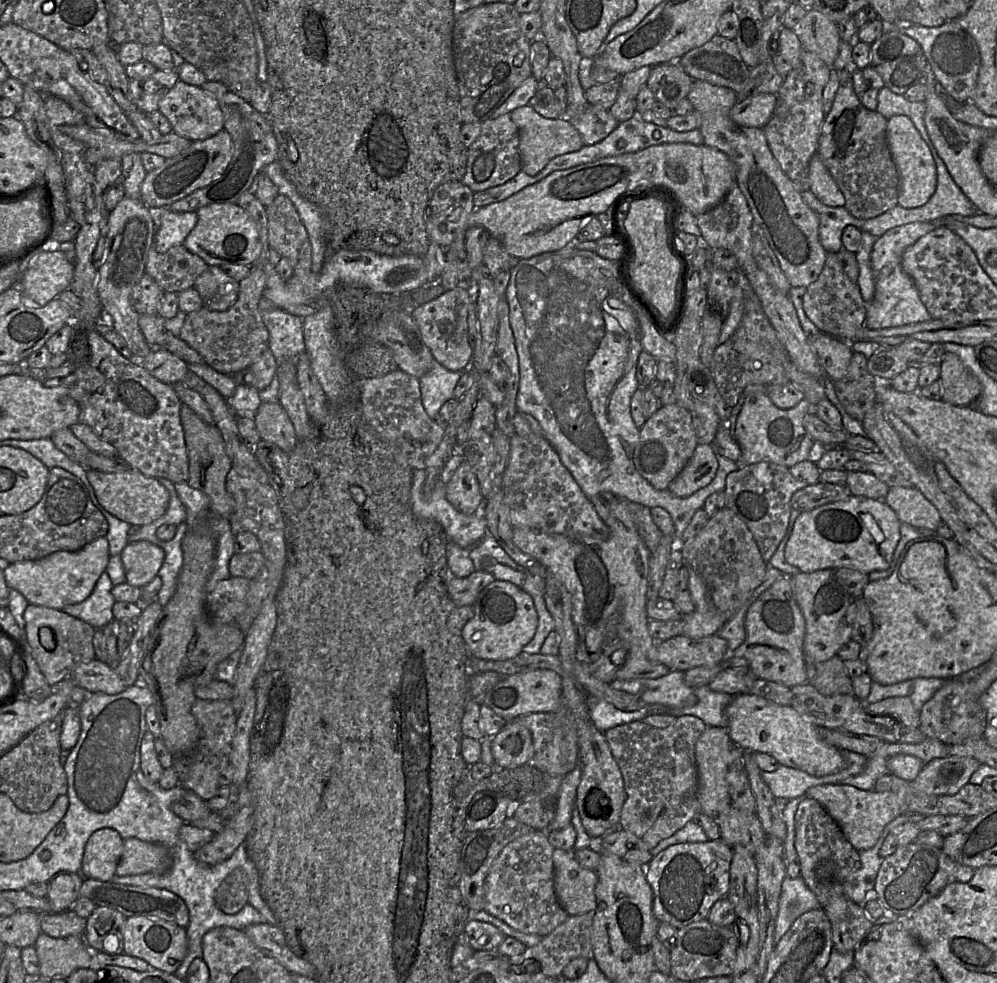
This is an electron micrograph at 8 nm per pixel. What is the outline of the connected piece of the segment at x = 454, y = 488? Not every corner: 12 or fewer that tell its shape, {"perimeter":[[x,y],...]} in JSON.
{"perimeter":[[465,460],[445,485],[448,502],[474,515],[484,507]]}

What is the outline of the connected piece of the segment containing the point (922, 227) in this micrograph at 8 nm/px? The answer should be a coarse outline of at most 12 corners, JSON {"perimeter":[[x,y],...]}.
{"perimeter":[[912,222],[876,239],[875,293],[864,326],[932,320],[902,267],[908,247],[937,226]]}

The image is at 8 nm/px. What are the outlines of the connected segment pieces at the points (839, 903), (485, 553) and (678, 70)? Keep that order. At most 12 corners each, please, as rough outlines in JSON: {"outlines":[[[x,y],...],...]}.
{"outlines":[[[806,795],[795,813],[801,877],[854,953],[874,925],[844,893],[860,854]],[[491,535],[468,551],[476,571],[513,583],[532,597],[538,614],[523,648],[541,653],[555,631],[544,599],[544,579],[513,561]],[[677,63],[651,67],[647,87],[673,111],[693,80]]]}

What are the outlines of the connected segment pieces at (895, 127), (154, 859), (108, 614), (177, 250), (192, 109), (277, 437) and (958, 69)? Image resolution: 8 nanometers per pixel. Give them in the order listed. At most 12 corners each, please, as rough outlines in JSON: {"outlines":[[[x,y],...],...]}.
{"outlines":[[[905,115],[887,120],[898,204],[923,206],[937,187],[928,145]],[[130,837],[115,875],[163,875],[173,866],[165,846]],[[103,572],[87,599],[61,611],[102,629],[114,620],[109,575]],[[183,244],[150,247],[145,273],[163,291],[193,287],[208,264]],[[179,79],[158,111],[190,141],[224,128],[217,99]],[[279,401],[262,402],[254,420],[263,440],[295,448],[294,425]],[[953,20],[902,24],[944,92],[971,101],[981,66],[975,39]]]}

